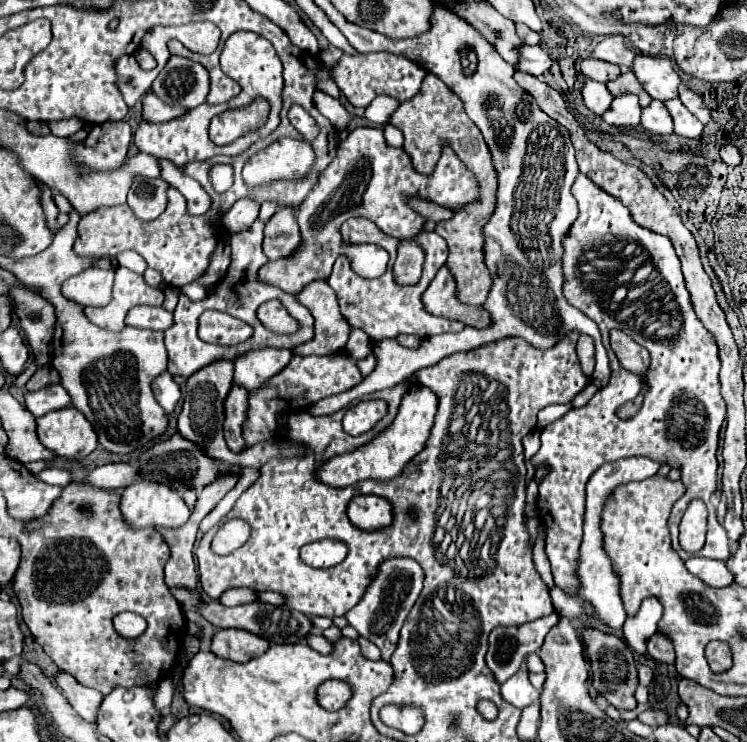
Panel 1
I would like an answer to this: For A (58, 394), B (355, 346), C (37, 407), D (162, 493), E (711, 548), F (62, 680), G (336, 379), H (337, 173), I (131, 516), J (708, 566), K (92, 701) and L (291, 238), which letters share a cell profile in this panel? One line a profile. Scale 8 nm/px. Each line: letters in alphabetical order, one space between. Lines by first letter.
A C
B
D I
E
F K
G
H
J
L

